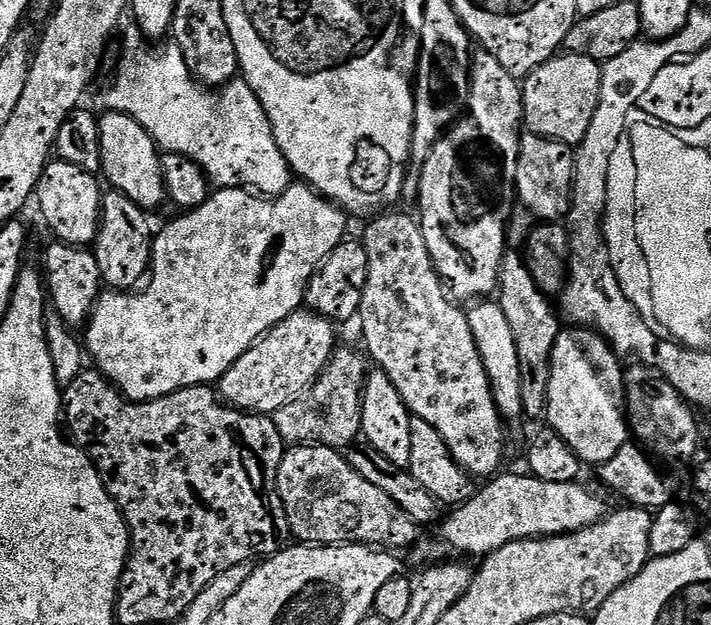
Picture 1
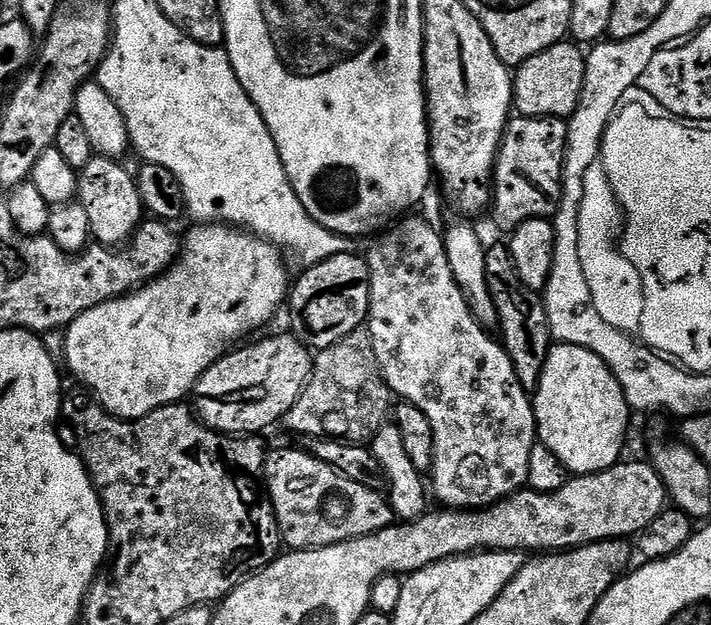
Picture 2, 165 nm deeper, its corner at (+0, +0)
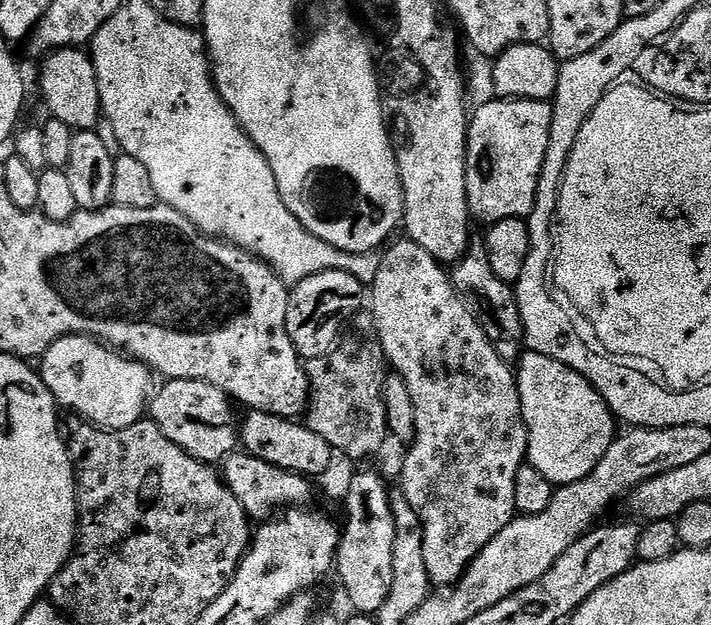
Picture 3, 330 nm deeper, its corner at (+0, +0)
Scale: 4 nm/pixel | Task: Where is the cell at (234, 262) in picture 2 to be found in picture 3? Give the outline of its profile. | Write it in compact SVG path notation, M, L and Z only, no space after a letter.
M63 336L58 338L38 360L38 371L42 382L50 390L61 409L69 408L81 416L81 421L98 428L107 428L109 432L122 430L126 426L134 426L134 422L145 419L146 409L154 395L154 373L145 364L139 364L117 349L93 340L91 336Z

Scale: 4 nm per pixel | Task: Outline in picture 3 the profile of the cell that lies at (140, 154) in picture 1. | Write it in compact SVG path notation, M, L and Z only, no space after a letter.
M59 48L43 57L40 68L40 92L44 95L47 115L58 122L66 122L74 130L92 130L102 119L98 78L94 74L92 58L78 48Z

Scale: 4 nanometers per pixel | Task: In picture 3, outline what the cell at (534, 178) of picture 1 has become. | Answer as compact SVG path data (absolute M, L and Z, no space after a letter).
M491 98L468 121L468 210L491 226L506 218L531 217L552 141L553 105L547 100Z

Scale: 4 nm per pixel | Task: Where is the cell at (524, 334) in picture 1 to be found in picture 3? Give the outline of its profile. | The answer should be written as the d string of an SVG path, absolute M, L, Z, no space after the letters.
M473 239L468 246L468 252L461 260L451 269L452 285L456 287L456 291L465 298L480 300L480 304L484 308L508 308L508 312L480 312L478 319L480 325L484 328L484 333L488 335L488 339L496 346L496 353L503 360L509 362L515 361L521 355L522 344L524 338L524 323L522 322L522 314L520 307L516 301L516 293L509 285L502 282L502 278L498 278L498 274L494 274L493 267L490 266L490 258L488 257L488 245L483 239Z

